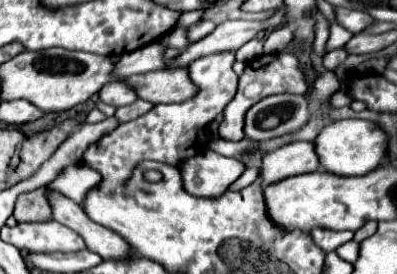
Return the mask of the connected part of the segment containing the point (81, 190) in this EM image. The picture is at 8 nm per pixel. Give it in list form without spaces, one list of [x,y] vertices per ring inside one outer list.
[[[81,164],[77,166],[67,166],[51,184],[49,188],[51,190],[61,190],[67,198],[71,198],[73,202],[81,204],[83,206],[83,200],[87,198],[89,190],[93,186],[97,186],[97,182],[100,182],[101,175],[92,168],[83,168]]]

